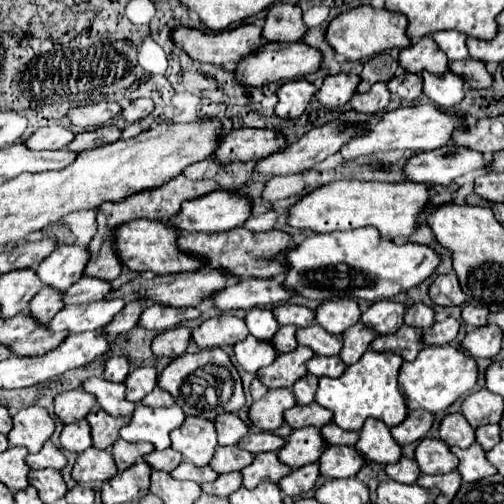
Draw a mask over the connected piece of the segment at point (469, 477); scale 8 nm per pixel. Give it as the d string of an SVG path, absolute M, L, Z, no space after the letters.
M472 443L468 449L460 449L460 447L450 447L450 451L458 457L460 465L458 465L458 473L462 477L464 483L472 483L472 481L480 481L484 477L490 477L496 473L496 469L486 461L484 451L478 443Z

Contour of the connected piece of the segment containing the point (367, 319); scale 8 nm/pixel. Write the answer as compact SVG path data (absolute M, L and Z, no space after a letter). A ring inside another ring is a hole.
M384 299L384 301L376 301L368 307L366 313L362 313L362 323L376 329L376 333L380 335L386 335L386 333L394 333L396 327L390 327L388 325L388 317L390 315L398 315L398 327L402 325L402 315L404 315L404 307L402 303L398 301L390 301L390 299Z

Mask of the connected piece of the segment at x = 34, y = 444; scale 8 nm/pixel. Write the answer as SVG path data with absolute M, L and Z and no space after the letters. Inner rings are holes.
M30 405L20 409L14 419L12 419L14 427L8 433L8 441L12 445L20 445L26 447L30 453L36 453L42 449L44 441L50 439L50 435L54 433L54 421L48 415L46 409L38 407L38 405Z

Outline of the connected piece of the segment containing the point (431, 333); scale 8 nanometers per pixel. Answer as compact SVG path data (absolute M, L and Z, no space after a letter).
M446 317L444 321L436 321L432 329L422 331L422 341L424 345L446 345L456 337L458 327L460 323L454 317Z

